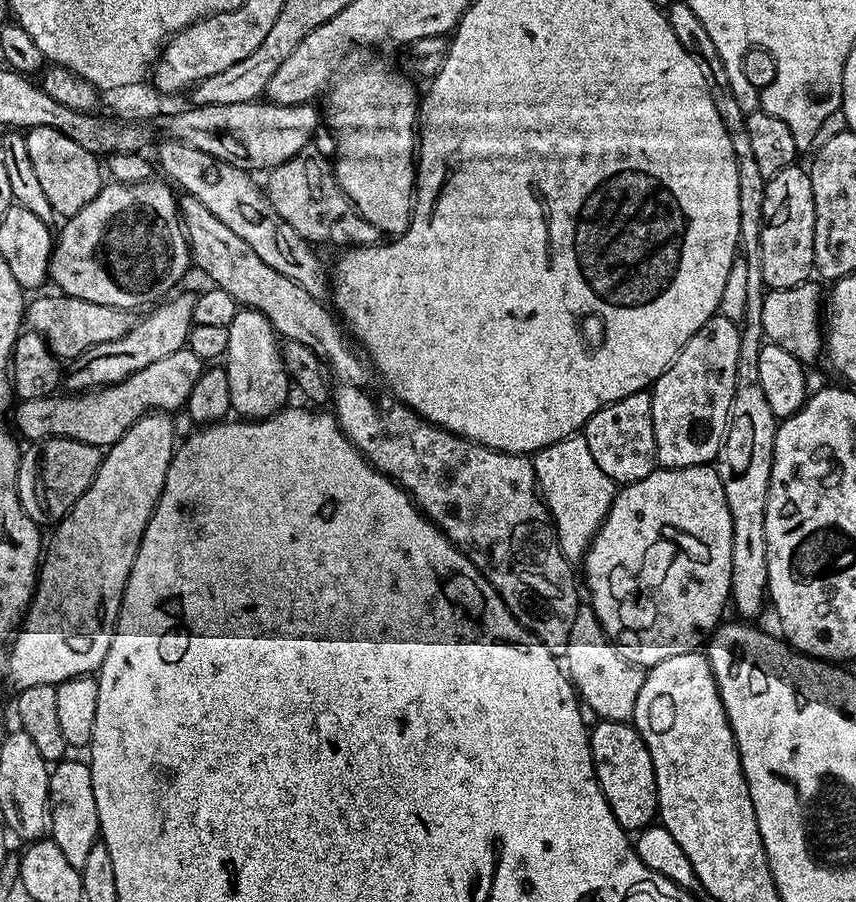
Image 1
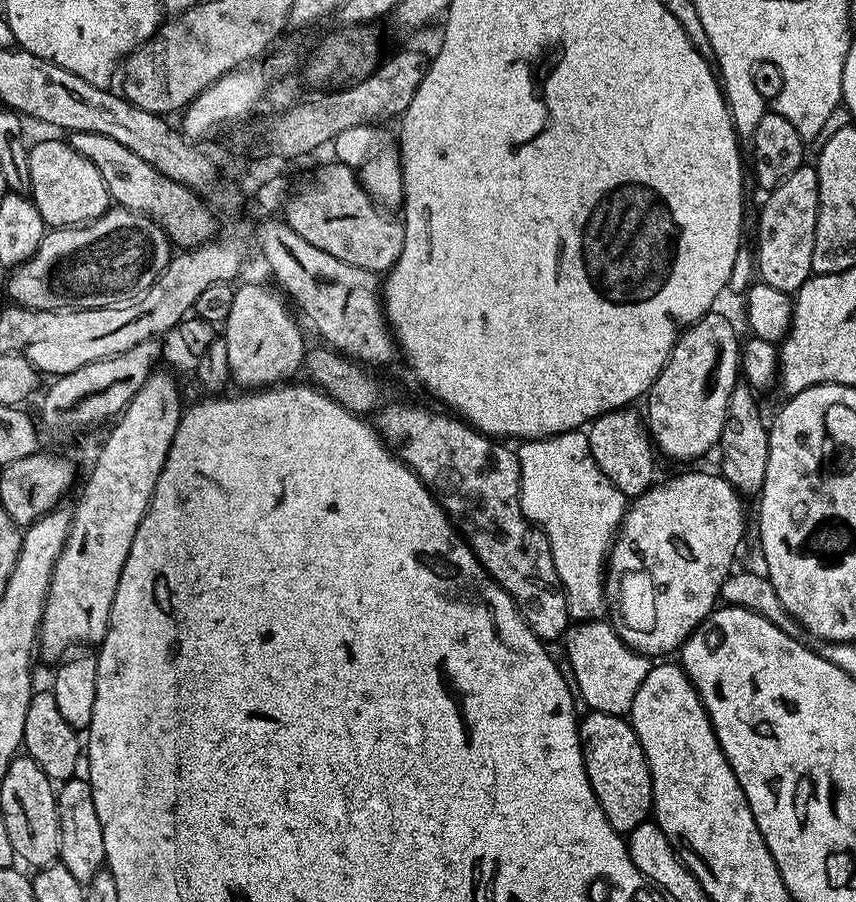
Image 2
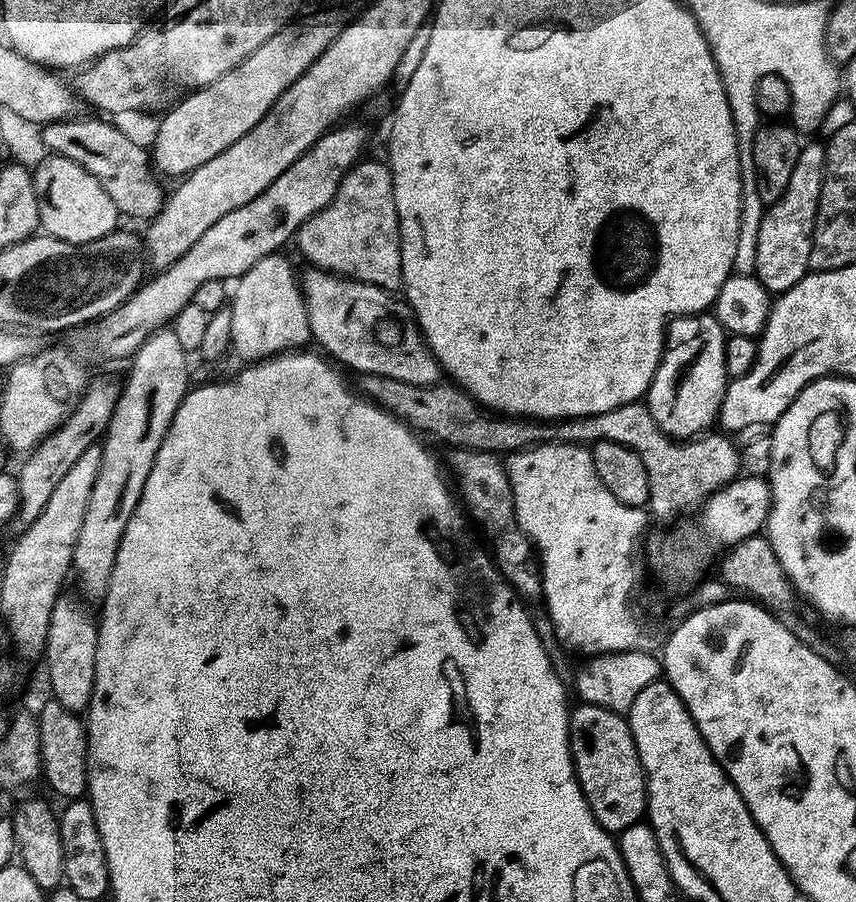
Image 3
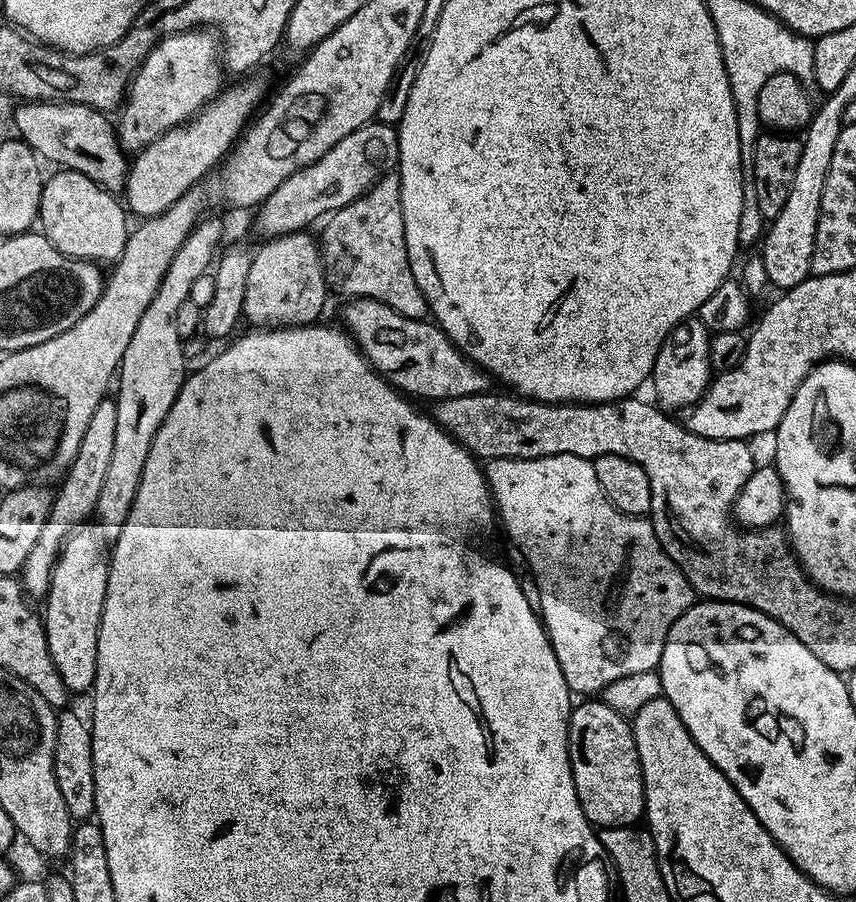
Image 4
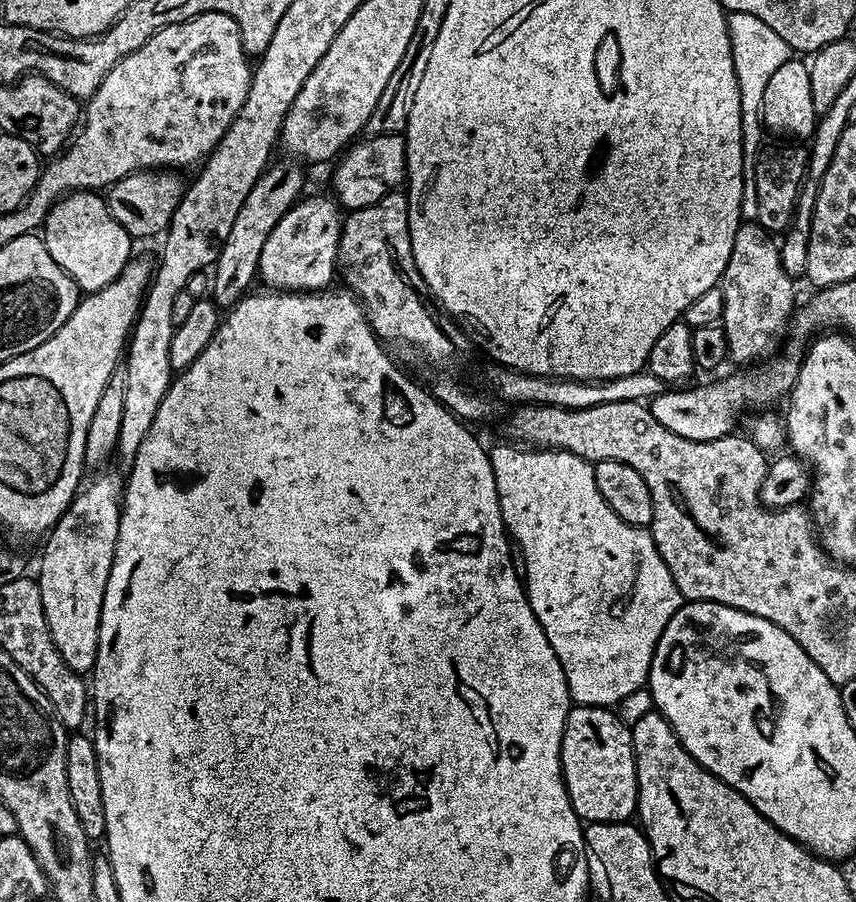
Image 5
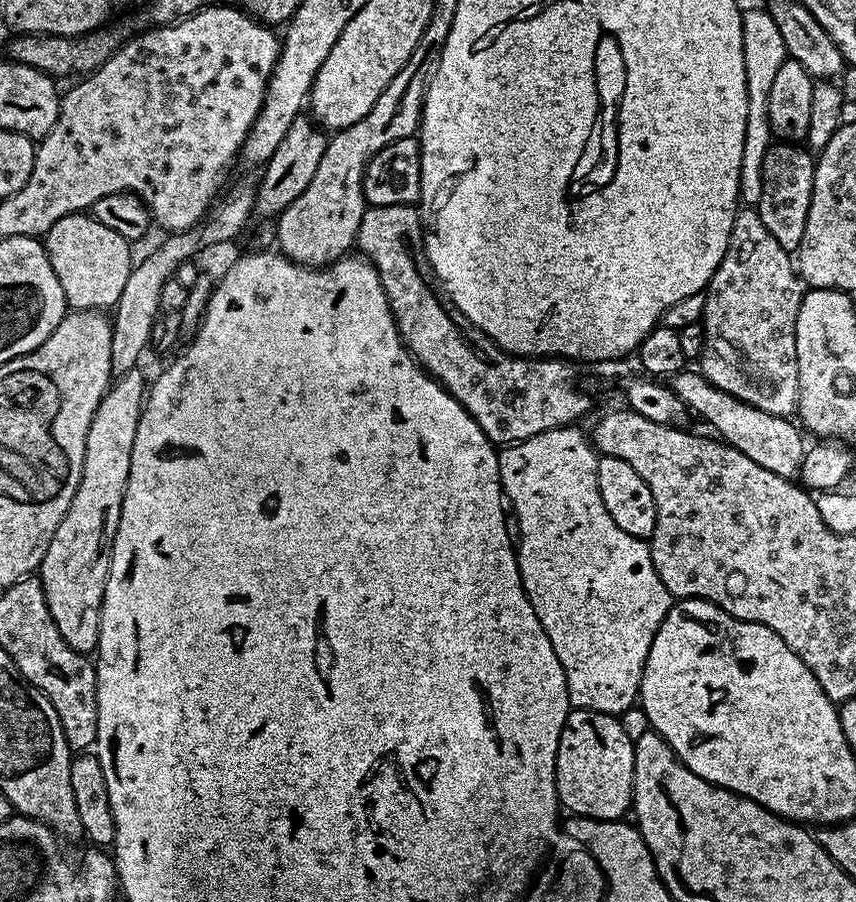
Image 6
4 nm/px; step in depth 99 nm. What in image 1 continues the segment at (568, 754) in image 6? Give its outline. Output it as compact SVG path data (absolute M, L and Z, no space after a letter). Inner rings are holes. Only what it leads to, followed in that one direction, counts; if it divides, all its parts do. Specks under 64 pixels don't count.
M600 720L596 725L593 723L588 741L598 786L614 818L618 818L618 822L632 834L647 828L657 819L658 801L654 762L650 758L650 750L646 750L646 742L642 742L631 723L613 720Z

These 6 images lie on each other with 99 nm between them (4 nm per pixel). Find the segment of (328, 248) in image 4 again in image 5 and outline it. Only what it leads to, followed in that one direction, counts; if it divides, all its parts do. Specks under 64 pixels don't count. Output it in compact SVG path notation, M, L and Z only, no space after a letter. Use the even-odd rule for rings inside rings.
M397 190L386 194L378 202L365 208L349 211L340 225L340 245L336 255L336 266L339 279L344 279L357 300L364 305L368 323L376 331L376 335L386 345L389 353L397 361L409 360L416 368L421 368L432 379L430 391L440 403L445 404L455 416L465 422L484 420L492 412L489 397L475 396L466 385L450 373L456 368L456 332L455 323L442 311L436 303L432 291L426 286L422 274L418 274L418 266L414 262L414 250L410 242L410 226L408 225L408 197Z

